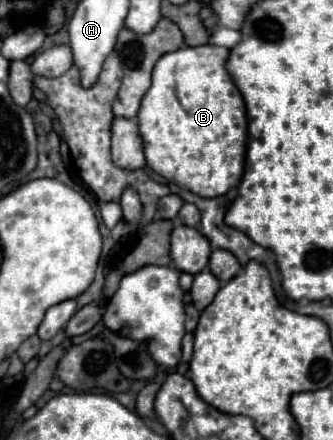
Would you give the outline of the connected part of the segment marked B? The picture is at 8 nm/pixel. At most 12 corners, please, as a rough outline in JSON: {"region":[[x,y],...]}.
{"region":[[226,47],[160,57],[138,111],[150,169],[236,187],[246,107]]}

